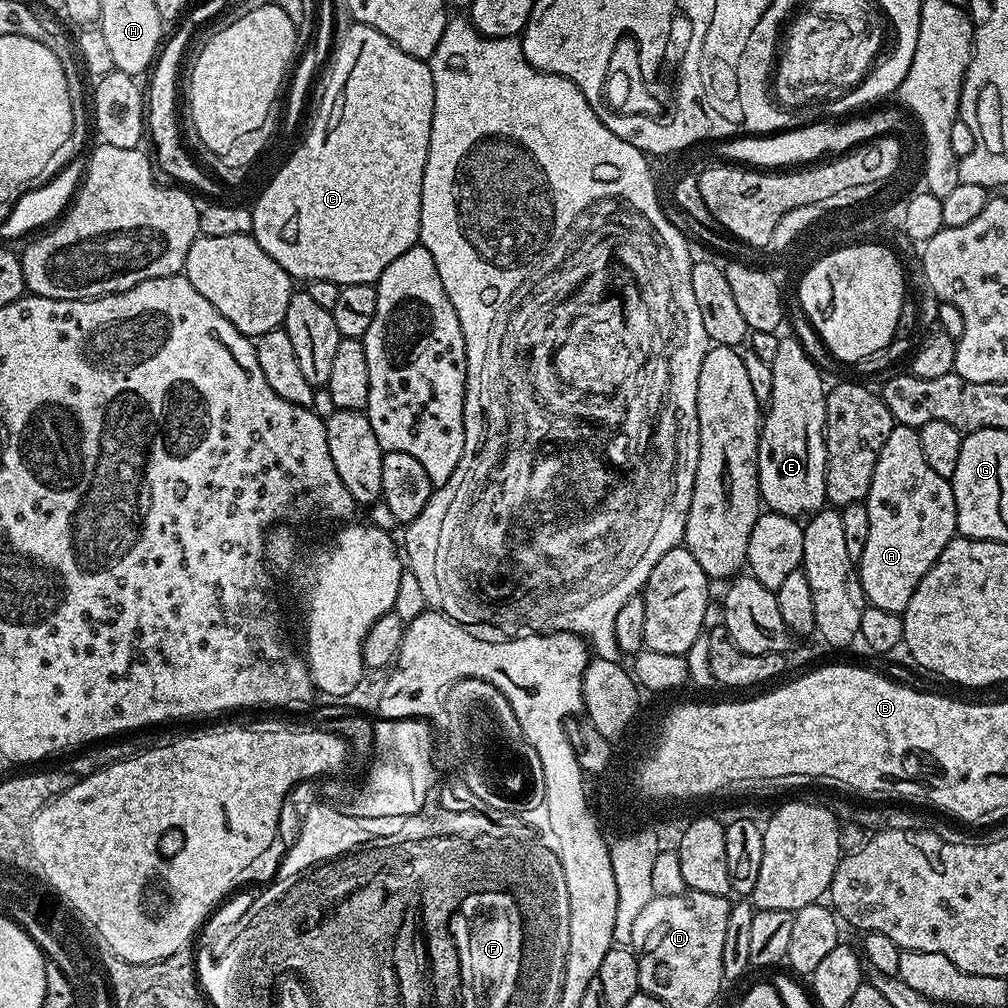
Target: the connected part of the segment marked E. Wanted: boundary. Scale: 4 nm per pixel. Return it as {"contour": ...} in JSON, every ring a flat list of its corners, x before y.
{"contour":[[780,336,778,354,774,354,772,363,774,386,772,398,766,408,760,430,760,445,756,451,756,473,760,483,760,499,765,509,783,516,807,517,819,512,826,504,826,383,820,377,814,361,808,352,792,336]]}

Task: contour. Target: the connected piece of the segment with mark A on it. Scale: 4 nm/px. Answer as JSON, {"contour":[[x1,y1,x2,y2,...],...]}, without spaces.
{"contour":[[893,423,890,438,882,442,882,450,874,466,874,478,870,482,866,503,870,514,870,535,866,538,866,550,862,550,862,558,858,562,864,599,878,610,903,614,918,582,922,582,930,566,938,562,942,550,946,550,948,543,957,535,952,481,930,470,930,465,926,463,926,458,922,454,922,442,917,429]]}

